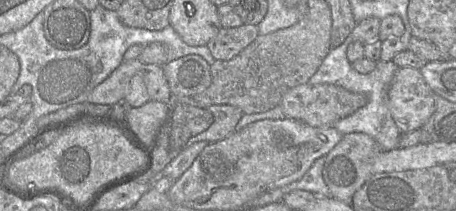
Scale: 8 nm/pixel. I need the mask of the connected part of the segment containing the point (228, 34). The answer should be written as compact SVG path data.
M242 24L239 27L222 27L207 47L215 60L230 60L259 36L257 25Z

